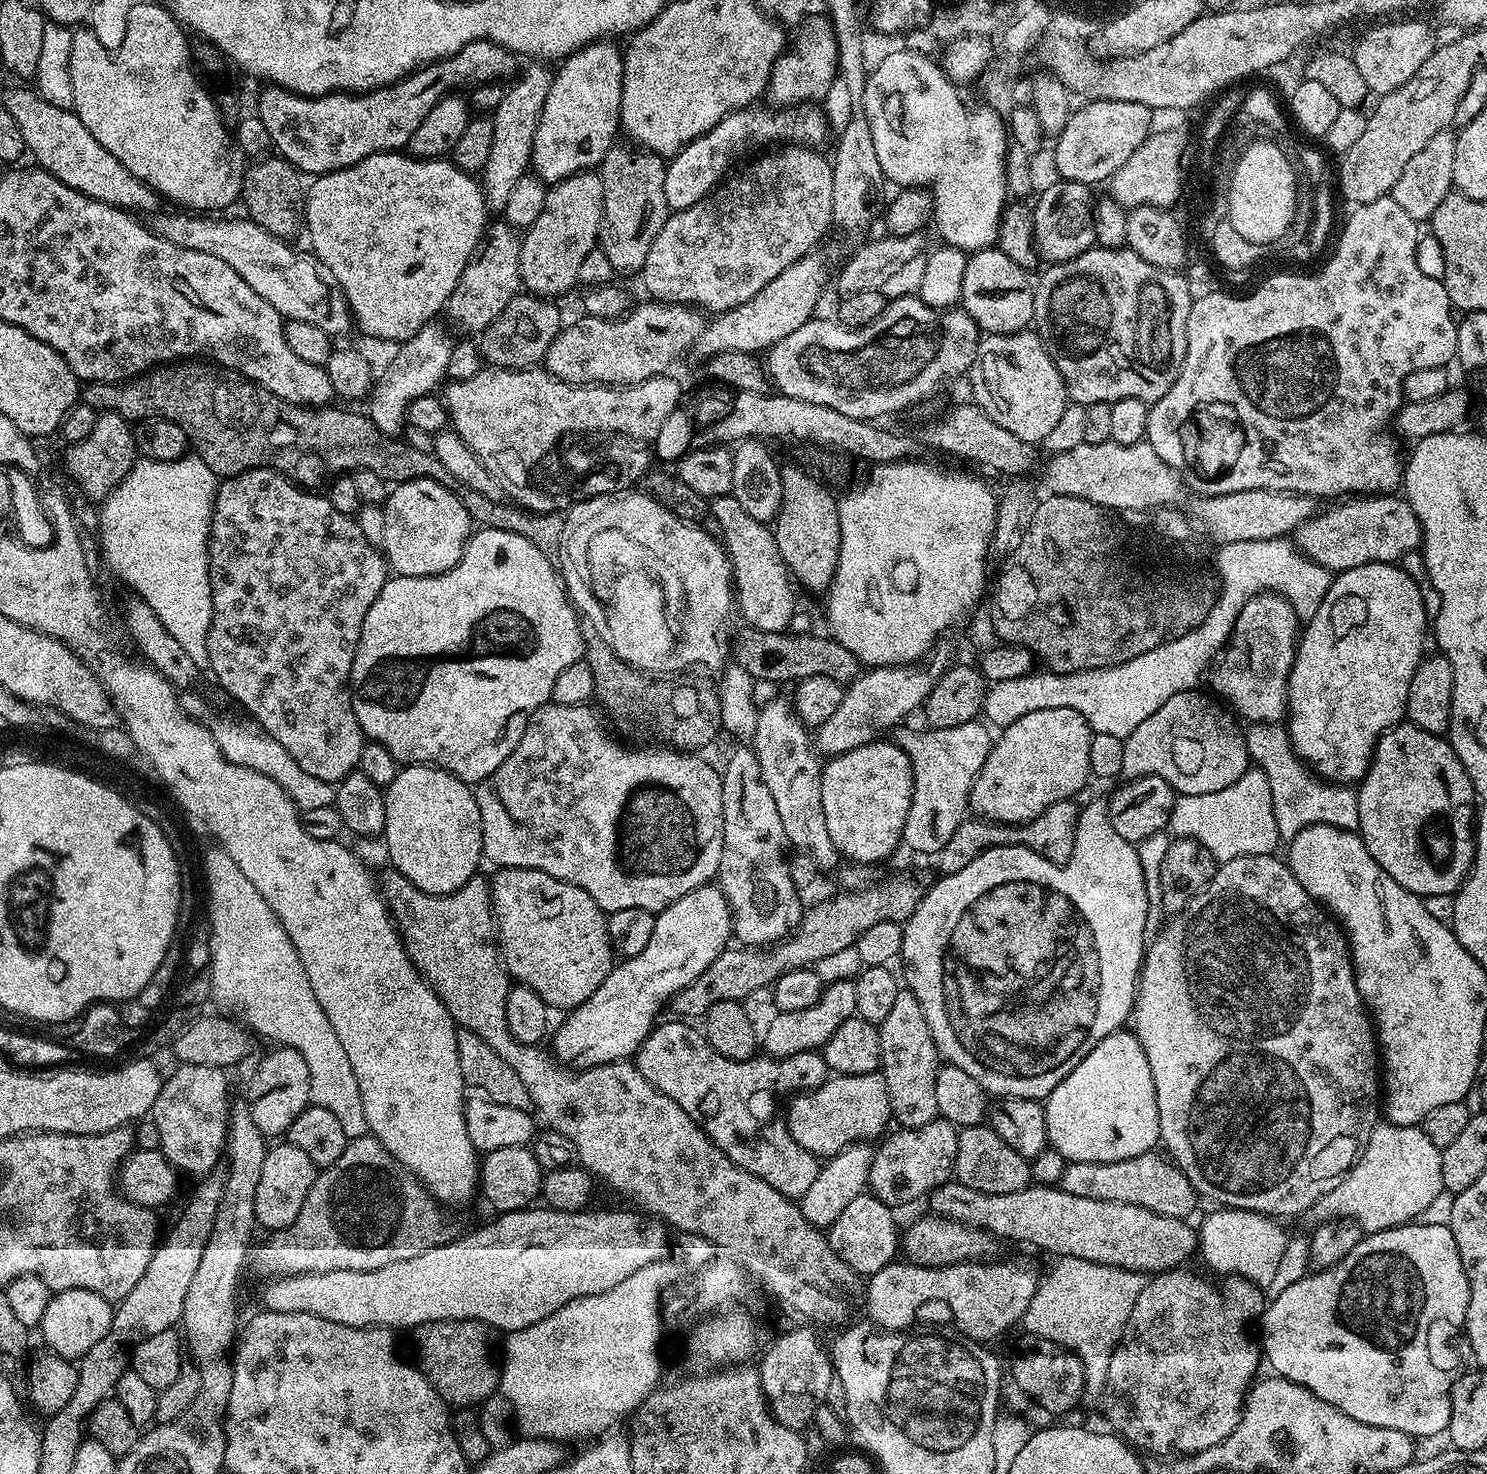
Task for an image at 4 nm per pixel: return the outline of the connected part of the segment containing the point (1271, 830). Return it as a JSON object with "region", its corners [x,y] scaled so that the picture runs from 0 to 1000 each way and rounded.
{"region":[[[840,520],[829,533],[814,539],[792,539],[785,556],[787,566],[805,570],[819,585],[836,581],[854,581],[862,573],[859,558],[857,558],[857,544],[854,544],[854,531],[846,520]]]}

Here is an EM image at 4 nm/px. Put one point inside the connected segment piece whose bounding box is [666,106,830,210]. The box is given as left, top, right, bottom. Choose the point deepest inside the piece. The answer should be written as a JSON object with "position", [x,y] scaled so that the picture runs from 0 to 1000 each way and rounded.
{"position":[465,117]}

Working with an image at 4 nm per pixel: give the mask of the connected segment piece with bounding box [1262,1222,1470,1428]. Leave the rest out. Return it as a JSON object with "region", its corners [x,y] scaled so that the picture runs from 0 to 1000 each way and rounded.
{"region":[[[948,829],[946,830],[941,830],[939,833],[933,833],[929,836],[919,836],[912,843],[911,848],[908,848],[908,851],[905,851],[905,853],[902,853],[899,858],[896,858],[895,860],[885,862],[882,864],[877,865],[874,869],[870,870],[869,872],[863,875],[862,878],[854,882],[854,884],[851,887],[849,893],[849,899],[850,898],[849,917],[851,921],[851,925],[855,927],[855,930],[857,933],[862,934],[868,938],[881,942],[884,947],[889,948],[889,951],[894,951],[894,954],[902,957],[902,959],[905,959],[913,965],[921,966],[921,967],[935,969],[937,966],[935,961],[933,961],[931,963],[923,963],[923,936],[925,936],[925,934],[920,934],[920,931],[917,931],[917,928],[931,928],[931,925],[933,925],[933,923],[936,923],[936,917],[941,917],[941,915],[936,915],[936,912],[939,912],[939,909],[944,909],[944,904],[950,904],[950,909],[971,909],[972,912],[975,913],[975,923],[976,920],[977,925],[976,925],[976,927],[979,929],[985,927],[985,917],[986,920],[988,913],[987,905],[985,903],[985,900],[986,900],[986,890],[989,883],[989,872],[986,867],[986,862],[983,862],[983,853],[980,851],[980,845],[978,843],[978,837],[973,830],[955,830],[958,829]]]}

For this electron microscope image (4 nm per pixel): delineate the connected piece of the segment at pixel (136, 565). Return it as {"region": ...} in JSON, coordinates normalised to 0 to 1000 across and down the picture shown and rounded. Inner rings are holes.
{"region":[[[94,311],[85,322],[83,326],[73,336],[73,339],[69,340],[69,344],[67,345],[66,364],[67,364],[67,372],[70,374],[71,381],[75,385],[77,390],[81,391],[89,398],[88,401],[100,410],[102,414],[104,414],[109,423],[112,425],[112,427],[117,431],[118,435],[122,438],[122,440],[125,441],[125,443],[132,450],[134,455],[140,453],[140,428],[143,421],[143,401],[141,400],[141,389],[140,389],[140,360],[143,356],[143,344],[145,343],[146,330],[146,323],[141,319],[141,316],[139,316],[139,313],[136,313],[133,311],[124,311],[117,313],[106,313],[106,312]]]}

